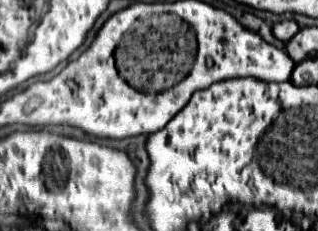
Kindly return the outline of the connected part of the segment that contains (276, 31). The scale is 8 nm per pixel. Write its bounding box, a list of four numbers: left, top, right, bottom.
[273,21,301,41]

